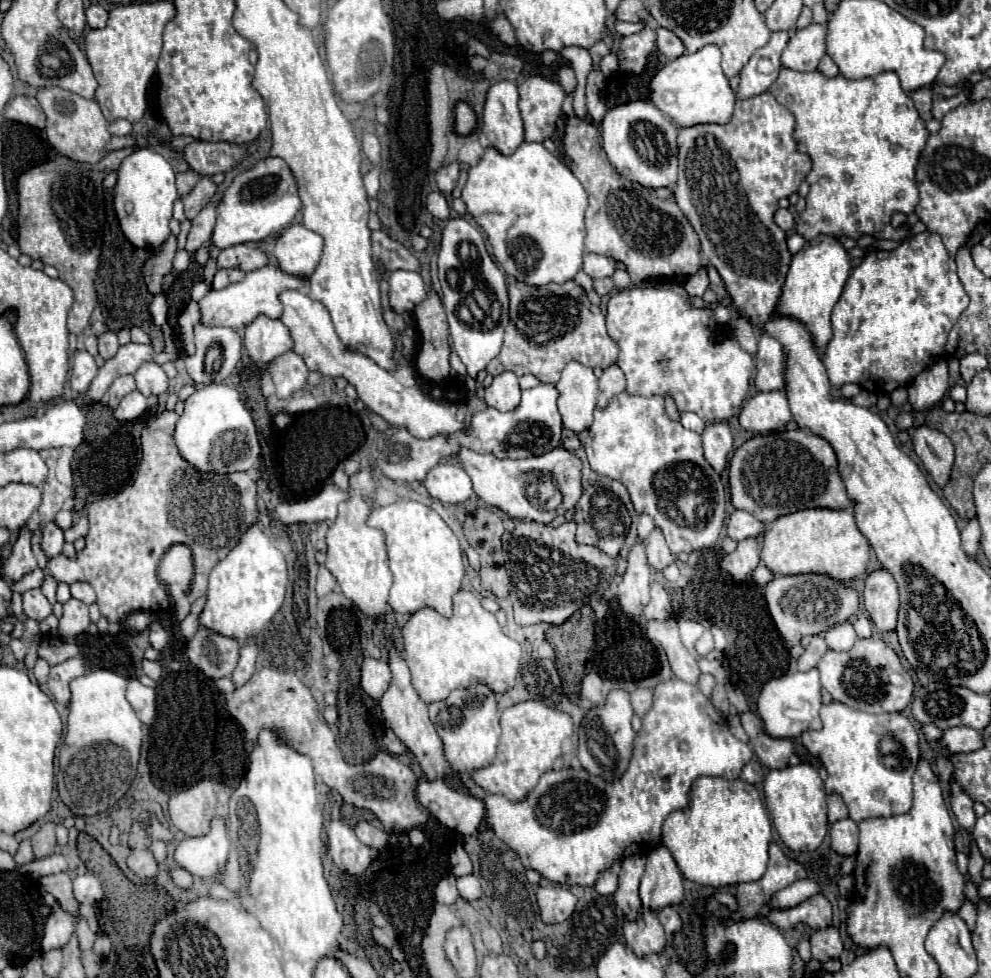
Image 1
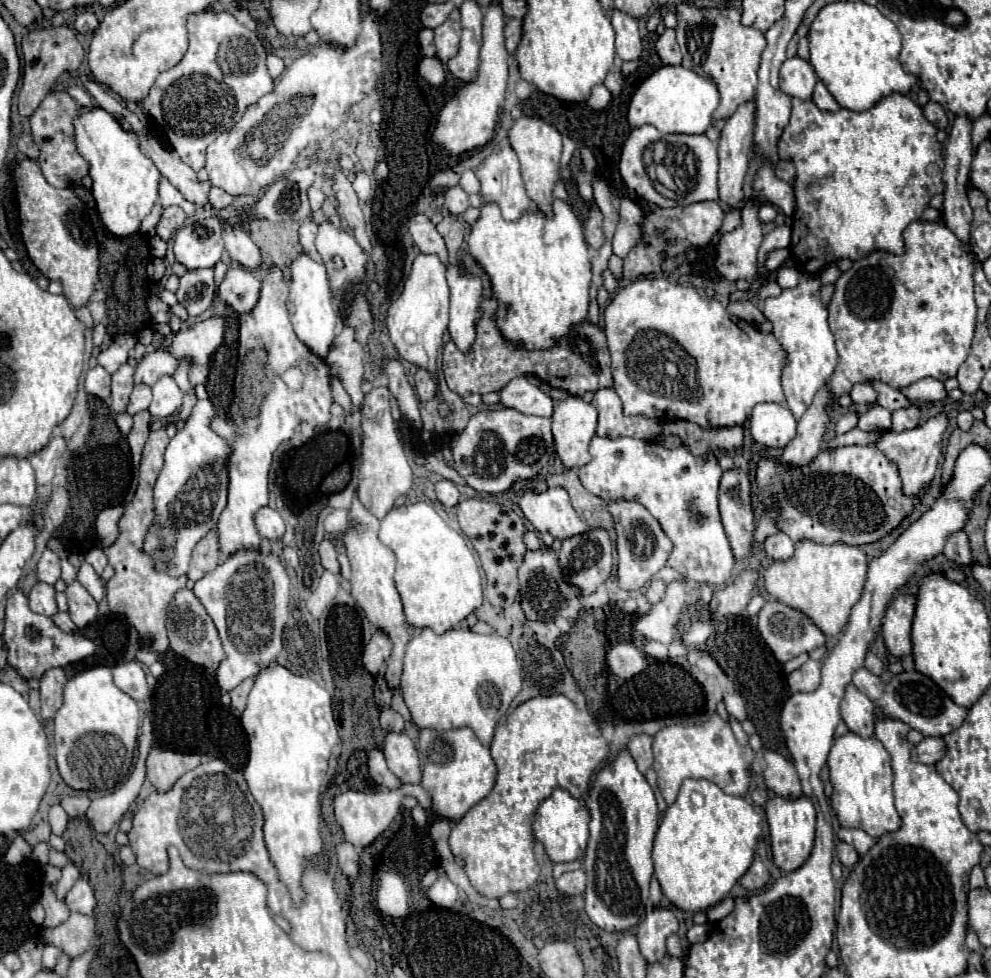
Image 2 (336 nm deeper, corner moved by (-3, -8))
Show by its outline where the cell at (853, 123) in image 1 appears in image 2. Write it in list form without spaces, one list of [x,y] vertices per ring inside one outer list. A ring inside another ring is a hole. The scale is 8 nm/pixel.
[[[890,94],[870,110],[822,112],[814,102],[792,100],[792,116],[780,138],[780,160],[792,160],[796,166],[796,208],[802,214],[792,216],[790,258],[796,270],[820,274],[840,258],[860,260],[870,252],[904,252],[904,228],[918,220],[930,198],[944,192],[942,144],[936,140],[936,128],[924,118],[922,108],[904,94]]]

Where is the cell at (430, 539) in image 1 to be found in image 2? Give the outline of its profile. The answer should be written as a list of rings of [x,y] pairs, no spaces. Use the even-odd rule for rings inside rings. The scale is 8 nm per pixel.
[[[428,502],[390,508],[380,524],[378,538],[396,554],[394,582],[404,602],[406,622],[416,628],[432,628],[436,634],[444,634],[480,608],[482,584],[486,590],[486,572],[462,528],[461,532],[452,530],[436,511]]]

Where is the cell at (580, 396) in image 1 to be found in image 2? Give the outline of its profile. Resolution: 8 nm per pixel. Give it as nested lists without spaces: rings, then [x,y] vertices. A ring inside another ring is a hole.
[[[582,398],[556,402],[552,414],[554,446],[566,468],[580,468],[590,462],[588,444],[596,434],[596,408]]]

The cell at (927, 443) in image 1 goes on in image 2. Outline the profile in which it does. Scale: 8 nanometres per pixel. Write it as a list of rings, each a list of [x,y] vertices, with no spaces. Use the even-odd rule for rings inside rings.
[[[956,532],[948,538],[946,542],[946,548],[944,548],[944,556],[956,564],[962,564],[962,566],[972,566],[974,564],[974,558],[970,554],[970,544],[968,544],[968,536],[964,532]]]

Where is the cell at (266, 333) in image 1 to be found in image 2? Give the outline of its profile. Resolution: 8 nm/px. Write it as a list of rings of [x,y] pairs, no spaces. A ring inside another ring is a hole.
[[[232,264],[218,286],[218,294],[232,306],[236,312],[250,312],[260,294],[260,280],[256,274],[240,264]]]

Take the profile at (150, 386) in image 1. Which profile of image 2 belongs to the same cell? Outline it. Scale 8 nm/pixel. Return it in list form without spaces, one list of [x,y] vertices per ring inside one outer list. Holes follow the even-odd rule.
[[[164,376],[152,386],[152,396],[154,398],[152,398],[152,404],[148,408],[150,414],[156,418],[168,418],[174,412],[178,412],[178,408],[182,406],[184,394],[172,376]]]

